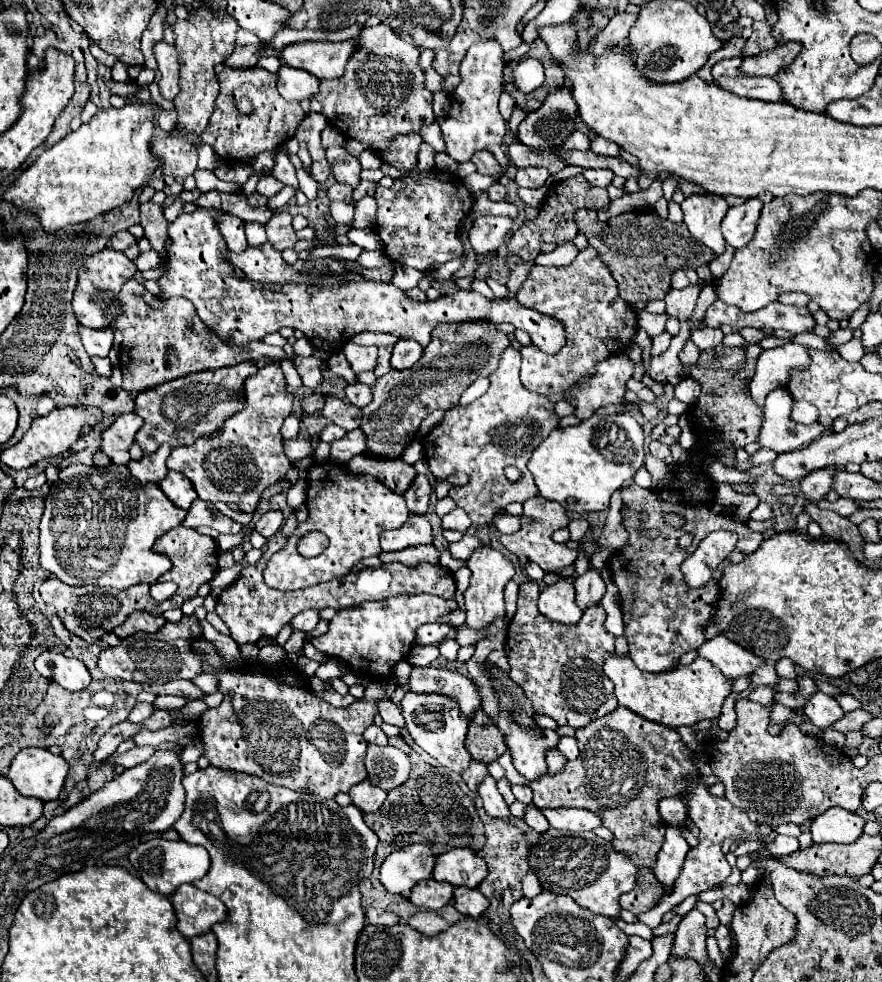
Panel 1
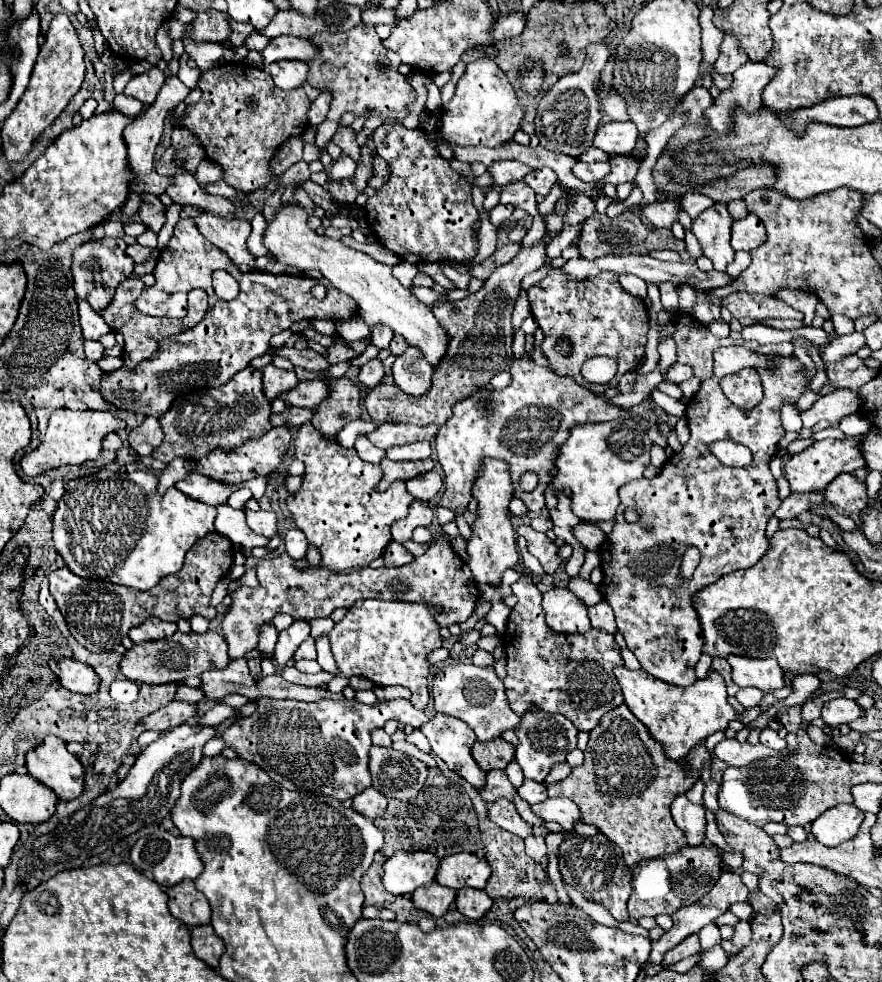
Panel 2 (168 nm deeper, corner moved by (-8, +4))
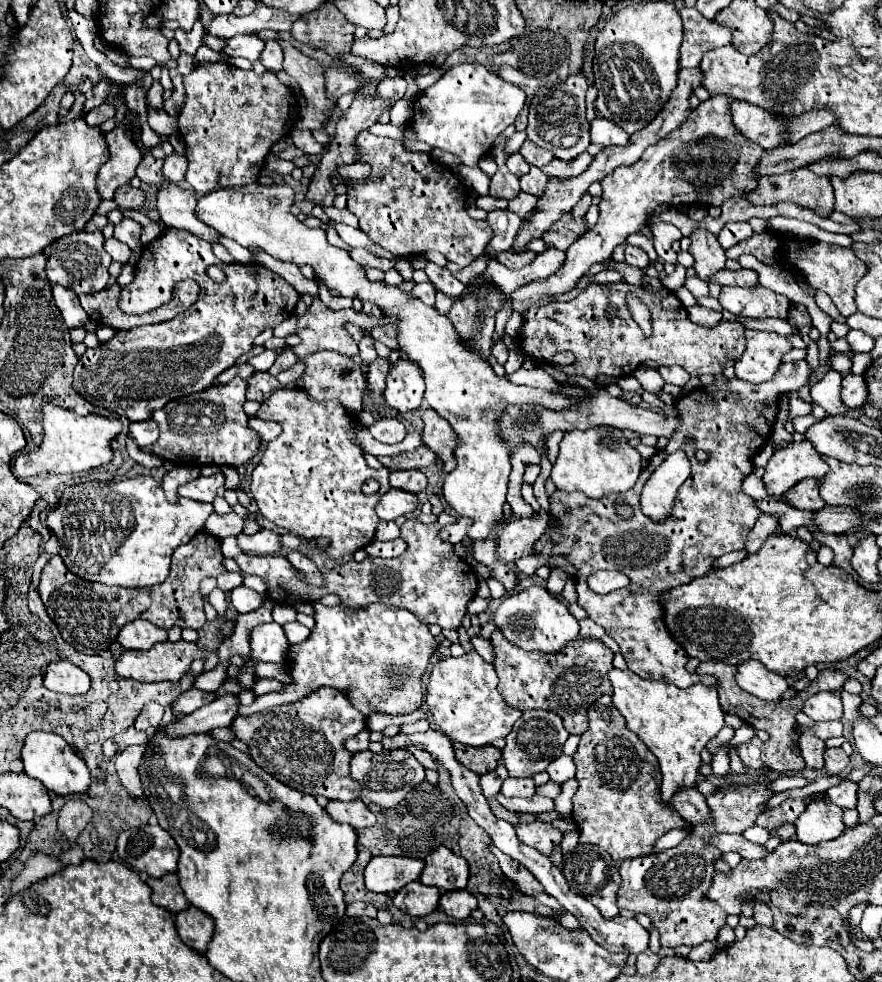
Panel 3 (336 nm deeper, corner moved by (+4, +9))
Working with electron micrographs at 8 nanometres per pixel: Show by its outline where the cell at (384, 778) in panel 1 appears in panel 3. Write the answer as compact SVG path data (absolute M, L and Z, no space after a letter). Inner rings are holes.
M366 750L366 752L354 754L354 758L350 762L350 776L360 784L360 798L364 802L372 802L382 808L394 808L404 798L406 790L408 792L414 790L424 780L424 766L414 758L414 754L410 754L406 750L382 750L380 754L372 754L370 750Z

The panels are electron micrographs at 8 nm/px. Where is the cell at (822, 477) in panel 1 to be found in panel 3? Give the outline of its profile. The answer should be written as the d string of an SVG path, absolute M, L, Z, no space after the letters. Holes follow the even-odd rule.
M760 514L758 520L756 520L756 524L754 524L754 528L752 528L750 534L748 534L748 540L746 540L746 544L744 544L744 550L746 550L748 554L758 552L758 550L762 548L764 540L766 540L776 528L778 528L778 526L776 526L776 518L772 518L770 514Z

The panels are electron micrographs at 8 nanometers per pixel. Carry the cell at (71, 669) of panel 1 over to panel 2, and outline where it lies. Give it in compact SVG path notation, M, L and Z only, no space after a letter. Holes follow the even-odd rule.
M50 659L50 669L58 677L58 681L74 691L74 693L94 693L98 691L100 679L96 671L76 659Z

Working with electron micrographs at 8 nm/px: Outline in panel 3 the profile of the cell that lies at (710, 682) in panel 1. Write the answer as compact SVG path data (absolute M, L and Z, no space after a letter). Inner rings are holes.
M610 670L608 676L612 682L612 704L624 716L628 730L638 734L638 738L646 744L646 748L658 758L658 766L662 774L662 798L666 804L670 804L670 796L676 792L678 786L692 786L696 782L696 774L702 764L700 752L704 750L706 742L724 728L724 712L718 704L718 692L712 686L704 686L704 684L694 684L682 690L674 684L642 680L632 670Z

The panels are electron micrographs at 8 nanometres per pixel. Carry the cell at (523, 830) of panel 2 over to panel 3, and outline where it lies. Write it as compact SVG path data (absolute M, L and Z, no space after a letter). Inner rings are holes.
M532 822L532 824L520 824L516 826L516 834L520 842L536 848L544 856L552 856L556 846L562 842L562 832L556 830L552 824L546 822Z

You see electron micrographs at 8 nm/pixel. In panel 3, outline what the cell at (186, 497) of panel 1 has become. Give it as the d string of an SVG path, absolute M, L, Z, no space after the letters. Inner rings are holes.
M222 472L214 476L200 476L196 482L188 482L188 486L182 486L180 496L196 500L196 502L214 502L220 486L224 486Z

